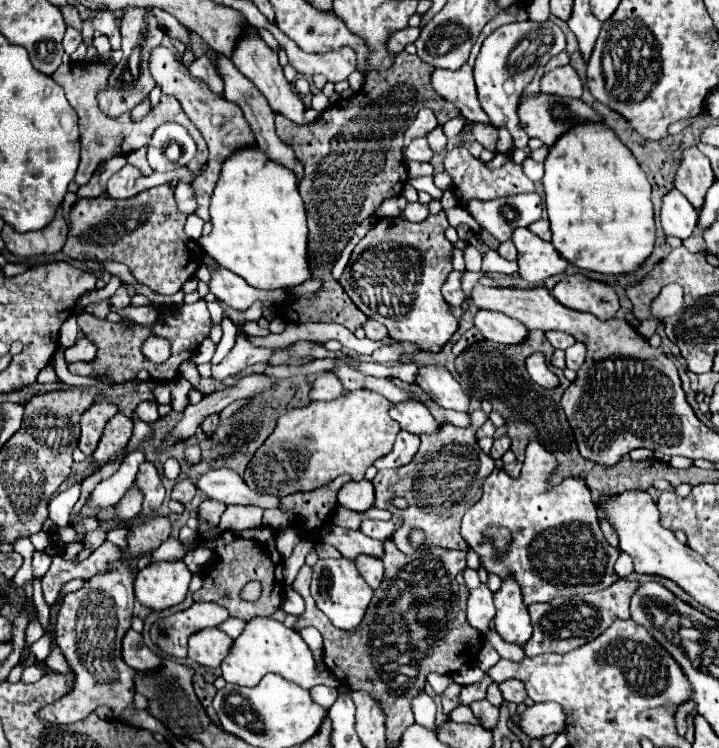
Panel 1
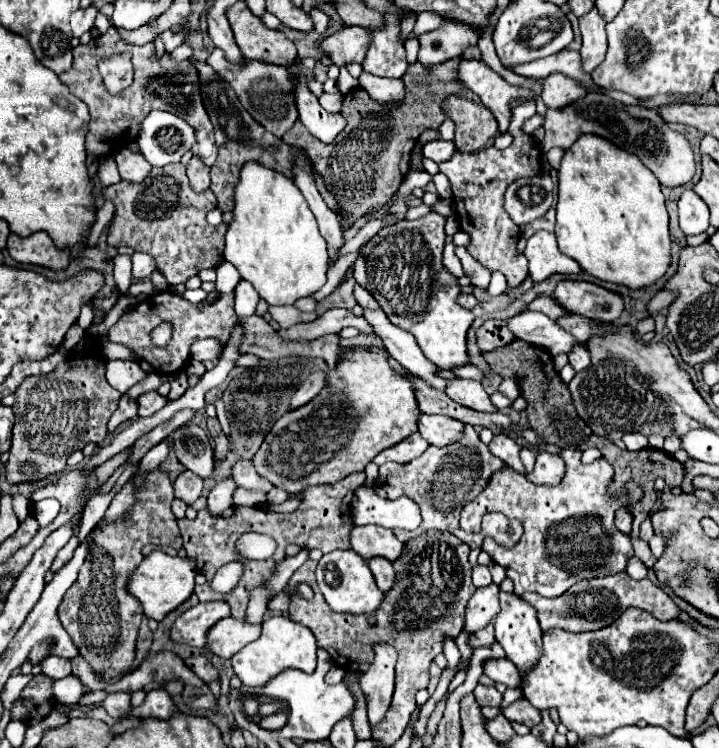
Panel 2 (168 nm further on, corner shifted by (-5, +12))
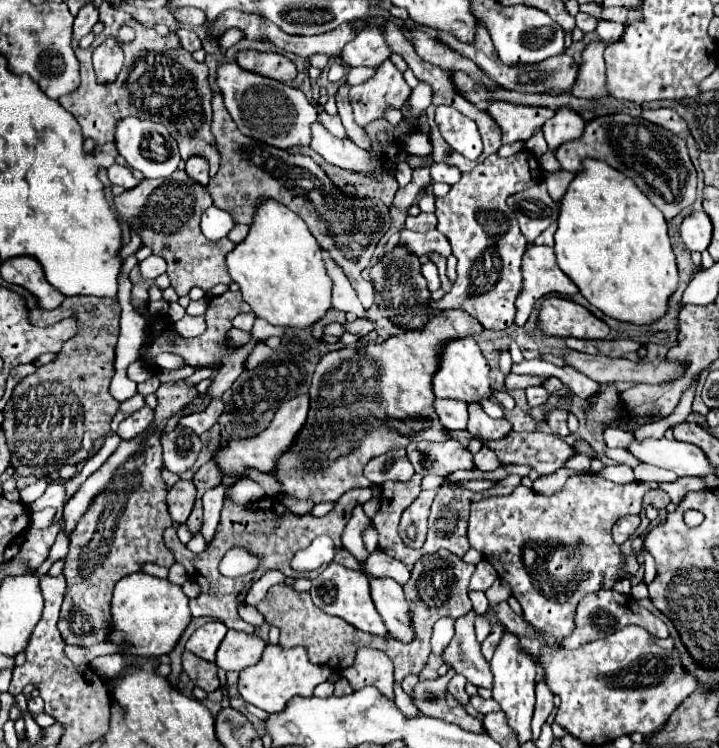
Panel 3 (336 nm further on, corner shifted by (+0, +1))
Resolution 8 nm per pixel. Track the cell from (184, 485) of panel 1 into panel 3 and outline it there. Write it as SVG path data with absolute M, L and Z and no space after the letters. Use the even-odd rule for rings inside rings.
M177 481L167 493L167 509L175 523L183 525L193 511L195 485L191 481Z

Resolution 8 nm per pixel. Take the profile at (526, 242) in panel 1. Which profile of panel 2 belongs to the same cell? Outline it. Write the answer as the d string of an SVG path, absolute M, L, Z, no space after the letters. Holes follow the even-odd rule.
M538 230L528 238L524 256L528 258L528 270L530 278L534 282L540 282L548 278L550 274L576 274L580 272L580 264L568 256L564 256L558 250L556 236L546 230Z

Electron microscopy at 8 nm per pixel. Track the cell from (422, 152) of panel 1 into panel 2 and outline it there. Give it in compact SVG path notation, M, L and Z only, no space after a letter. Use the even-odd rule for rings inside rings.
M432 140L432 142L426 142L422 146L422 152L426 158L434 160L434 162L444 162L448 160L448 156L454 154L454 142L448 142L448 140Z

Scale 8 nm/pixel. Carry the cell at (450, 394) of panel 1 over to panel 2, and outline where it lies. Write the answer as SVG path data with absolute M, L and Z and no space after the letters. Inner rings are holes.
M450 378L446 384L446 394L472 410L480 410L480 412L494 412L494 406L488 398L488 394L484 392L482 384L476 380L466 380L466 378Z

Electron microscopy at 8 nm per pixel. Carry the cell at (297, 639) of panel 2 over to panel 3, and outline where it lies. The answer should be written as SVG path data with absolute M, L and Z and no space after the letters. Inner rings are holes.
M269 643L265 647L263 659L255 667L247 667L247 671L239 673L239 693L247 703L251 703L267 713L281 713L281 711L285 711L287 703L293 697L297 697L297 695L313 697L313 689L319 683L327 681L331 675L333 675L331 667L309 663L307 651L303 647L283 649L279 645Z

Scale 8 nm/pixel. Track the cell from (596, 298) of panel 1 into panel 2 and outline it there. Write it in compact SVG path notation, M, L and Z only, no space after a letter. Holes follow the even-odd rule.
M562 280L556 286L554 298L568 312L600 322L614 322L624 310L624 302L618 292L606 290L592 282Z

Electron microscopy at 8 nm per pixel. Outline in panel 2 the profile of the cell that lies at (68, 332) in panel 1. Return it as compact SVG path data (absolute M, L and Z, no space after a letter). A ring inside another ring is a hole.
M76 322L76 324L72 324L72 328L66 332L64 344L62 344L62 346L64 346L66 350L70 350L82 336L84 336L84 330L82 330L82 328L78 326L78 322Z

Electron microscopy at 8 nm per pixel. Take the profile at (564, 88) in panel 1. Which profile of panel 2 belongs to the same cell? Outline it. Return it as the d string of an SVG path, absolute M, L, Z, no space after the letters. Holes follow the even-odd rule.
M552 72L544 78L544 90L542 90L542 100L548 108L564 108L564 104L570 104L576 98L584 98L586 88L578 84L578 80L562 74L562 72Z

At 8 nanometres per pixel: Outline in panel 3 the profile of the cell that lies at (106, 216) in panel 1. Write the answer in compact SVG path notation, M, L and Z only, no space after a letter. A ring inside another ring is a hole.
M177 169L167 179L143 179L135 189L129 189L123 195L115 197L115 209L121 217L133 215L133 203L135 221L129 221L129 225L135 227L143 245L151 247L155 255L163 255L167 259L167 275L177 295L183 297L193 287L209 291L219 283L233 283L225 265L225 255L235 247L235 243L229 239L209 241L199 227L203 211L213 205L207 187L191 179L185 171Z

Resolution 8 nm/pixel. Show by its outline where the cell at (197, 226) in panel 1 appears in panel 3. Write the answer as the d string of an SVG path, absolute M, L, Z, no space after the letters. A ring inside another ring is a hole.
M211 205L201 217L201 231L207 239L223 239L233 229L233 217L227 211Z

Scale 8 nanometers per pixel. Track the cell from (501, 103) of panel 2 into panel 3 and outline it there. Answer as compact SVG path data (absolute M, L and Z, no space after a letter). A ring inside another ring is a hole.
M493 101L487 113L491 113L497 125L501 127L505 145L531 139L533 133L541 129L543 123L555 115L555 111L545 107L527 107L503 101Z

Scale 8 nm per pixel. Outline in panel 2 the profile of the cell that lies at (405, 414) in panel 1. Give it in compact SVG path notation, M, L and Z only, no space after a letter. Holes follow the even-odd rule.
M420 414L418 418L418 432L434 446L444 446L458 440L462 428L464 424L460 420L442 414Z

